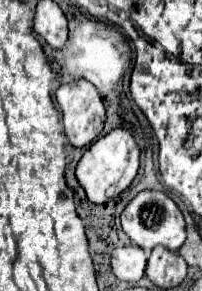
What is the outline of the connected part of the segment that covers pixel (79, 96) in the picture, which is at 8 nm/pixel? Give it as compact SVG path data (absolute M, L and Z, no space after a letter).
M78 78L56 90L56 100L64 114L68 142L76 148L88 146L100 136L106 122L106 108L92 82Z

